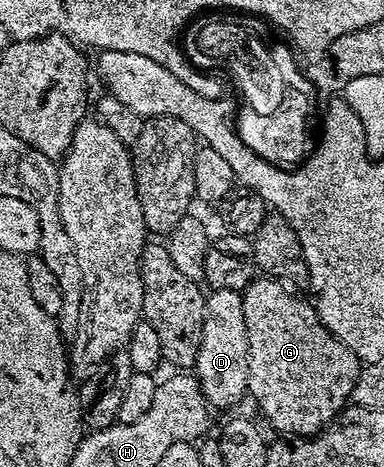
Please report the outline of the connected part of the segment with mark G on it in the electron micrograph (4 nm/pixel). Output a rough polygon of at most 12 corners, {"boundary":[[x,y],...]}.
{"boundary":[[276,282],[242,293],[248,393],[277,434],[345,412],[362,365]]}

